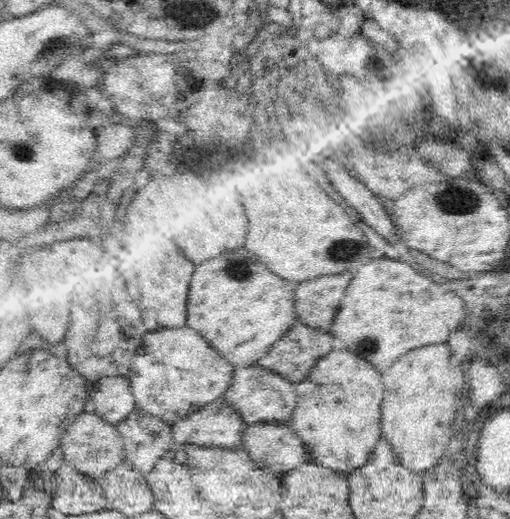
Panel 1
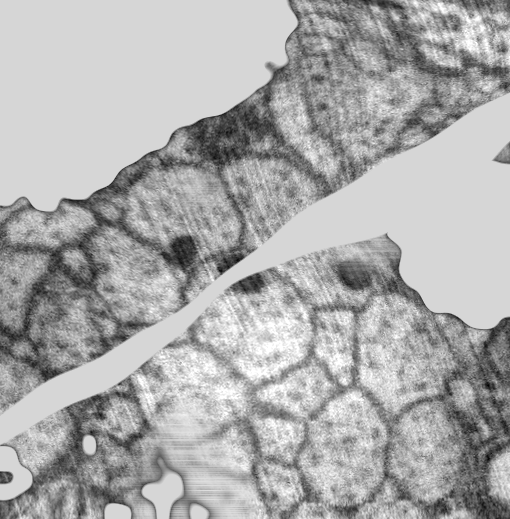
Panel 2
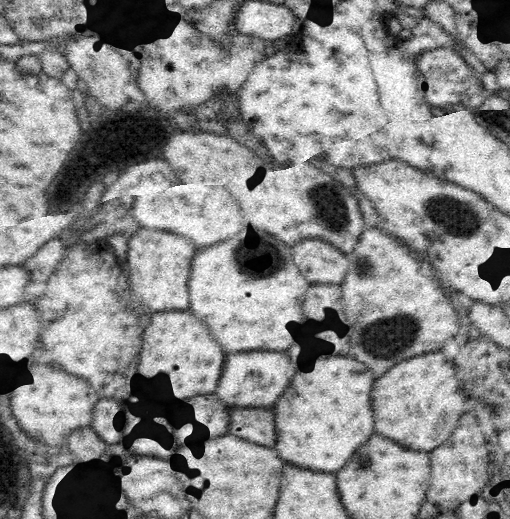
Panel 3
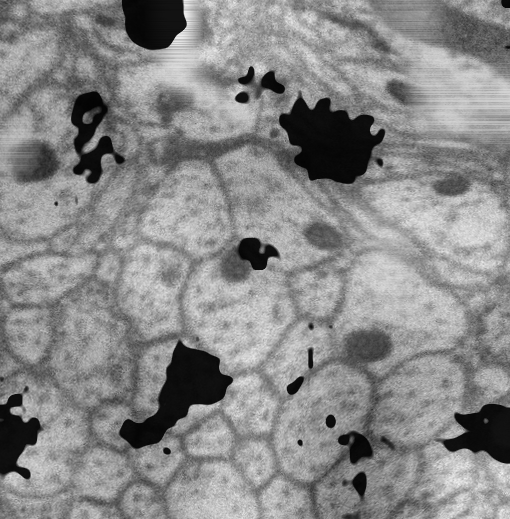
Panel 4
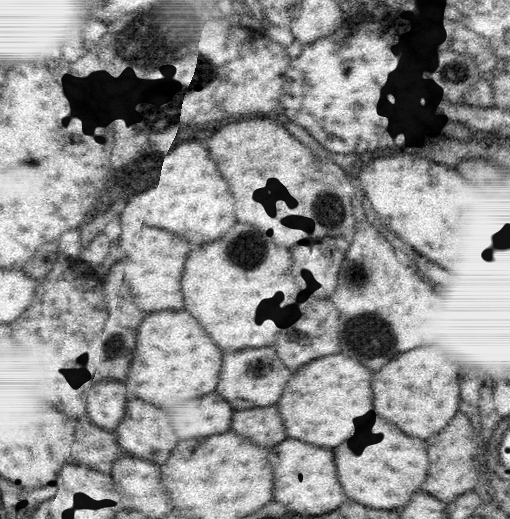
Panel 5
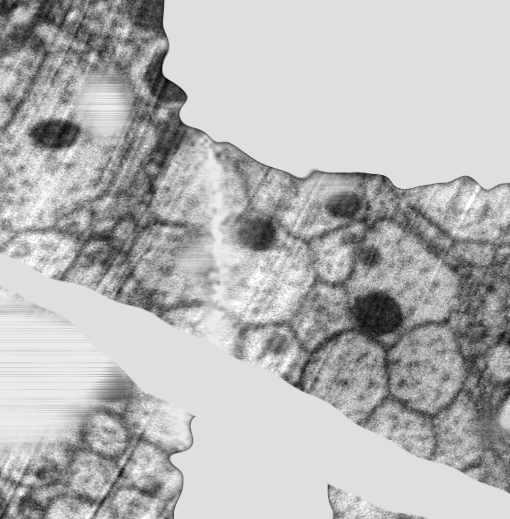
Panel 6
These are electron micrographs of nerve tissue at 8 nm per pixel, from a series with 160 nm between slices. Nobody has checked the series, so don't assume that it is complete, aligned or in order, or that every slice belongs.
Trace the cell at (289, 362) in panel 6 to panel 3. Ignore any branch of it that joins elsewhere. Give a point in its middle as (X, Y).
(252, 379)

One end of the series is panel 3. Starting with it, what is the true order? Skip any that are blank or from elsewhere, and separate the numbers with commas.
3, 5, 6, 4, 1, 2

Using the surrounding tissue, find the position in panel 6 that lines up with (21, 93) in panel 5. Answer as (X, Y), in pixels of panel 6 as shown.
(46, 64)

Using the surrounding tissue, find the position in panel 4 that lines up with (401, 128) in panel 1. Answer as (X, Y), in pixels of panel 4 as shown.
(391, 139)

